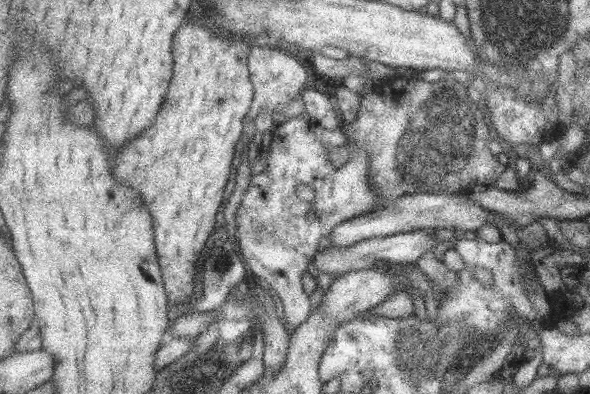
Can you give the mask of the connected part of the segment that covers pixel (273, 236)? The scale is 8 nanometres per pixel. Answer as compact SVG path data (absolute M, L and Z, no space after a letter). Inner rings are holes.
M302 116L285 118L282 122L276 123L271 131L265 165L264 168L258 167L253 170L252 175L249 176L249 184L235 211L235 230L231 239L235 241L234 249L239 252L239 256L245 263L249 280L263 283L269 289L273 289L283 304L285 320L291 328L295 329L310 315L311 305L308 295L302 290L302 282L307 279L306 267L317 251L319 239L329 235L338 223L369 213L384 202L367 181L366 153L360 147L356 147L352 141L348 141L341 128L329 131L317 126L311 119L305 120ZM339 146L350 147L350 158L344 165L334 168L327 161L327 152L332 147ZM300 183L306 183L313 188L313 199L303 201L296 194L295 185Z

